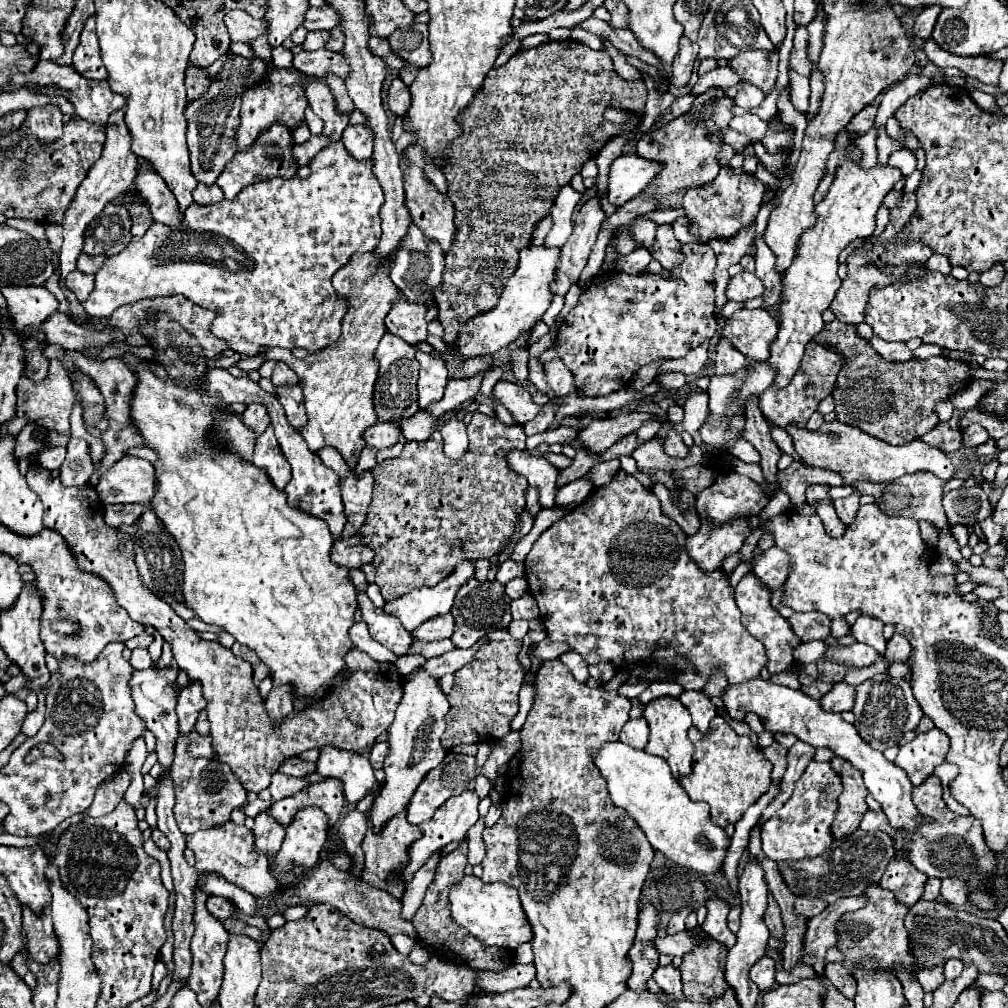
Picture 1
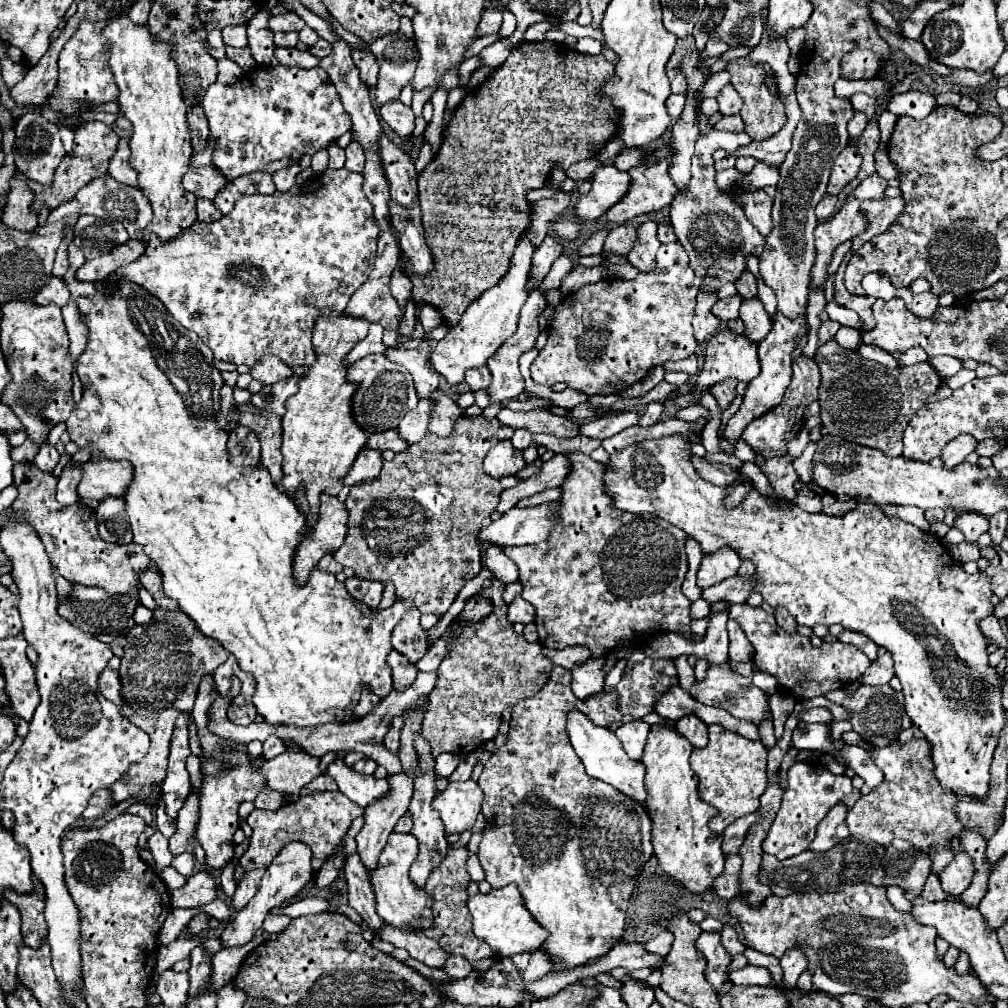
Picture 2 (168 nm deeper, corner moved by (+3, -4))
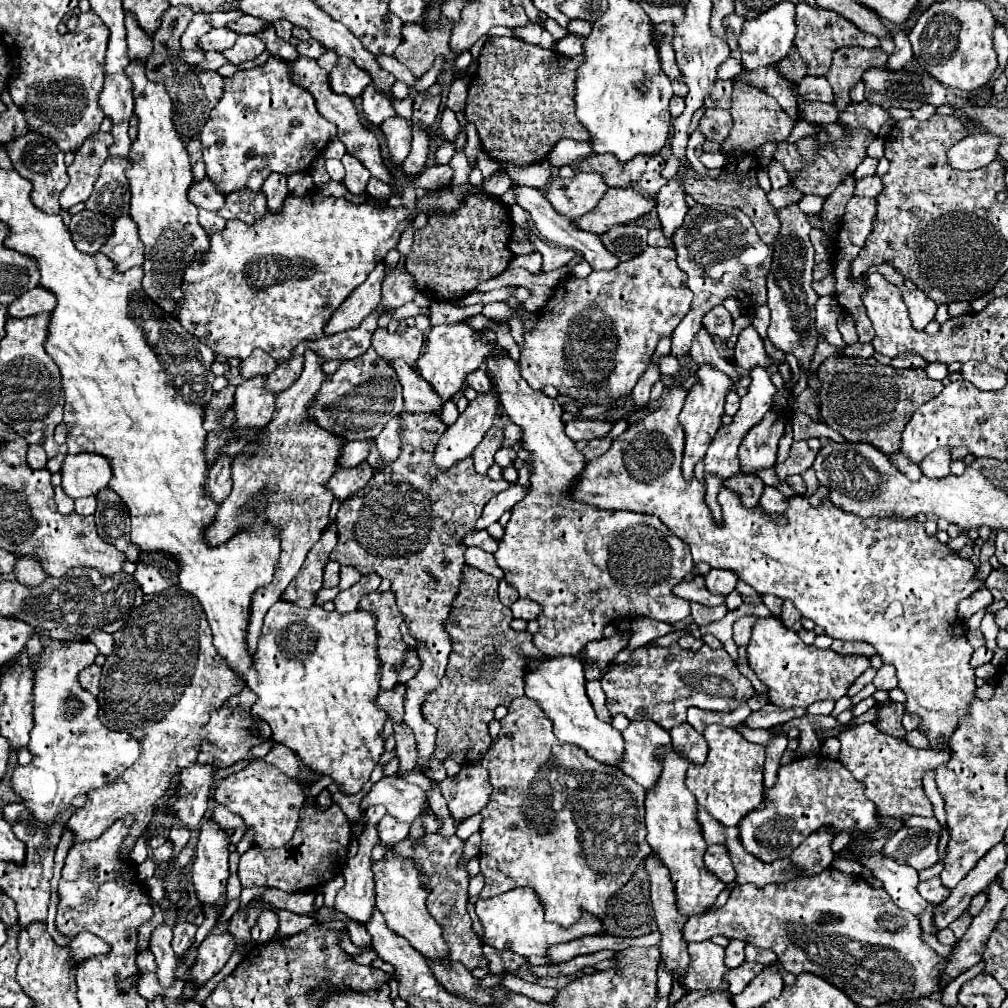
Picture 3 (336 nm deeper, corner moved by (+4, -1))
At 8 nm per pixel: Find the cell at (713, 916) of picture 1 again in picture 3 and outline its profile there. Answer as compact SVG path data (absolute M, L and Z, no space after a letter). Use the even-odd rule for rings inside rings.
M711 941L705 943L689 943L689 955L691 963L685 977L685 987L691 991L697 989L717 989L727 991L725 973L729 967L725 967L725 953L721 945L715 945Z

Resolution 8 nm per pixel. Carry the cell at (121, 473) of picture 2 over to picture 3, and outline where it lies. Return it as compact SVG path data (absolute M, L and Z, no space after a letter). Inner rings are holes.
M67 455L61 465L63 481L61 487L71 499L97 495L99 491L109 487L109 479L113 477L113 469L103 455Z

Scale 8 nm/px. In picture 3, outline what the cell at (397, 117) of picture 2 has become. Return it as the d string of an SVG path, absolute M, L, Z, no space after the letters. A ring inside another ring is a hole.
M395 115L393 119L387 119L385 125L381 125L385 137L387 137L387 145L389 145L389 153L391 159L401 165L409 153L411 147L411 127L407 119L401 119L399 115Z

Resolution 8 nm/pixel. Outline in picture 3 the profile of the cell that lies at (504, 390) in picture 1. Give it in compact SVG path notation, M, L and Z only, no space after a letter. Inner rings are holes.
M573 419L565 423L565 433L573 441L581 441L581 439L591 441L595 437L605 437L609 429L611 429L611 423L595 421L595 419Z

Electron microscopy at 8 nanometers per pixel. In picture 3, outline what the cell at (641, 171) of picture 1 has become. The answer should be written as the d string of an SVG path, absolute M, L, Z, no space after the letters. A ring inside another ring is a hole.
M577 173L573 179L555 177L549 185L549 203L569 219L579 219L581 215L593 211L605 195L605 179L597 173Z

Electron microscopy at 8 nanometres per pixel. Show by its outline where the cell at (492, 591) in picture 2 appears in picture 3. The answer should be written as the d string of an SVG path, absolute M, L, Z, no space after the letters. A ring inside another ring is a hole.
M475 567L465 569L465 579L461 581L461 589L457 593L457 599L453 601L453 611L445 621L445 631L449 633L453 647L447 673L441 687L427 695L423 703L423 717L437 727L435 757L451 757L461 765L471 763L479 753L489 749L491 737L487 733L487 723L493 719L495 707L509 705L515 697L521 697L525 693L525 653L521 649L521 643L533 643L531 633L511 629L513 615L511 609L505 609L505 605L497 597L497 579Z

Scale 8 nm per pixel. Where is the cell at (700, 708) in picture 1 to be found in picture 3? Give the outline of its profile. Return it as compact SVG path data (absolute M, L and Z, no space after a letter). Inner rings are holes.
M681 723L677 727L673 727L671 733L671 741L673 747L681 753L685 753L689 757L689 761L693 763L705 763L707 759L707 743L705 737L701 733L697 733L689 723Z

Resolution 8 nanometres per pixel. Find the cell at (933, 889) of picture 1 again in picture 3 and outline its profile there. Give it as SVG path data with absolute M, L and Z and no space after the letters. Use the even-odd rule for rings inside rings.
M931 877L927 881L921 881L919 883L919 893L923 899L927 899L929 903L943 903L947 897L949 897L949 889L941 883L939 877Z

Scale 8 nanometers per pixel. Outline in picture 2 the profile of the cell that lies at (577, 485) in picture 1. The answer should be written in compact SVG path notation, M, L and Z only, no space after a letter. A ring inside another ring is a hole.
M558 502L542 504L536 508L512 508L502 514L500 520L490 522L480 530L478 542L490 542L496 546L524 546L542 542L550 534L550 526L554 510L558 510Z

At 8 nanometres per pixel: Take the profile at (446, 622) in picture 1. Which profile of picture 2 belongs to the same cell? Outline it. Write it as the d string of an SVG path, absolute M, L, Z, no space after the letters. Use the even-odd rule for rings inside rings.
M412 606L406 616L394 626L392 646L410 662L418 662L418 658L422 658L422 654L428 650L426 632L420 628L420 610L416 606Z

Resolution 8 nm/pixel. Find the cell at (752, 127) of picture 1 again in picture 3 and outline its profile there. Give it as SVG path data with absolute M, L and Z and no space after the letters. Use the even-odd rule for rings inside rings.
M707 109L703 119L699 121L699 129L705 133L705 137L717 143L725 141L731 125L733 125L733 119L729 111L723 111L723 109Z

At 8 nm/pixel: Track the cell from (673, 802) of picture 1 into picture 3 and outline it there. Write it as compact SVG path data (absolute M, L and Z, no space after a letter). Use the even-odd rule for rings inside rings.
M559 655L549 659L531 659L529 673L525 677L525 695L535 699L545 715L553 721L555 737L563 743L581 747L589 757L599 763L621 767L623 759L623 737L609 723L603 723L595 717L595 711L585 695L585 673L581 661L571 655Z

